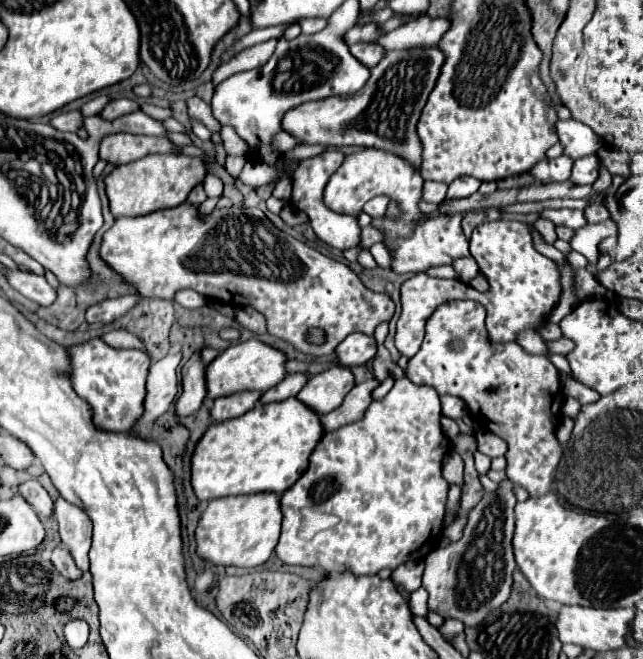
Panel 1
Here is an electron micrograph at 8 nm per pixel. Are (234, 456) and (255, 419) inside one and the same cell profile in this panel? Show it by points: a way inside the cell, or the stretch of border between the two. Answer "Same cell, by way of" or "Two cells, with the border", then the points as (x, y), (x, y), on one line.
Same cell, by way of (242, 437)

